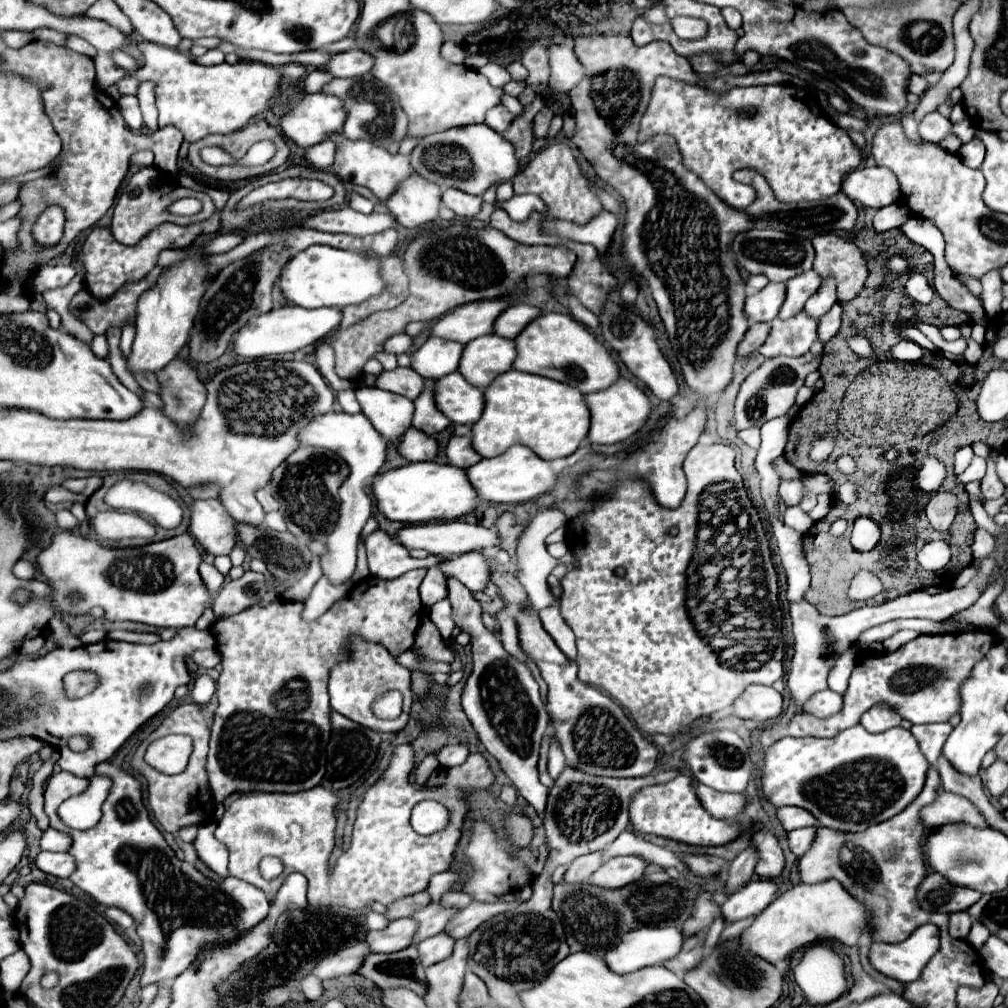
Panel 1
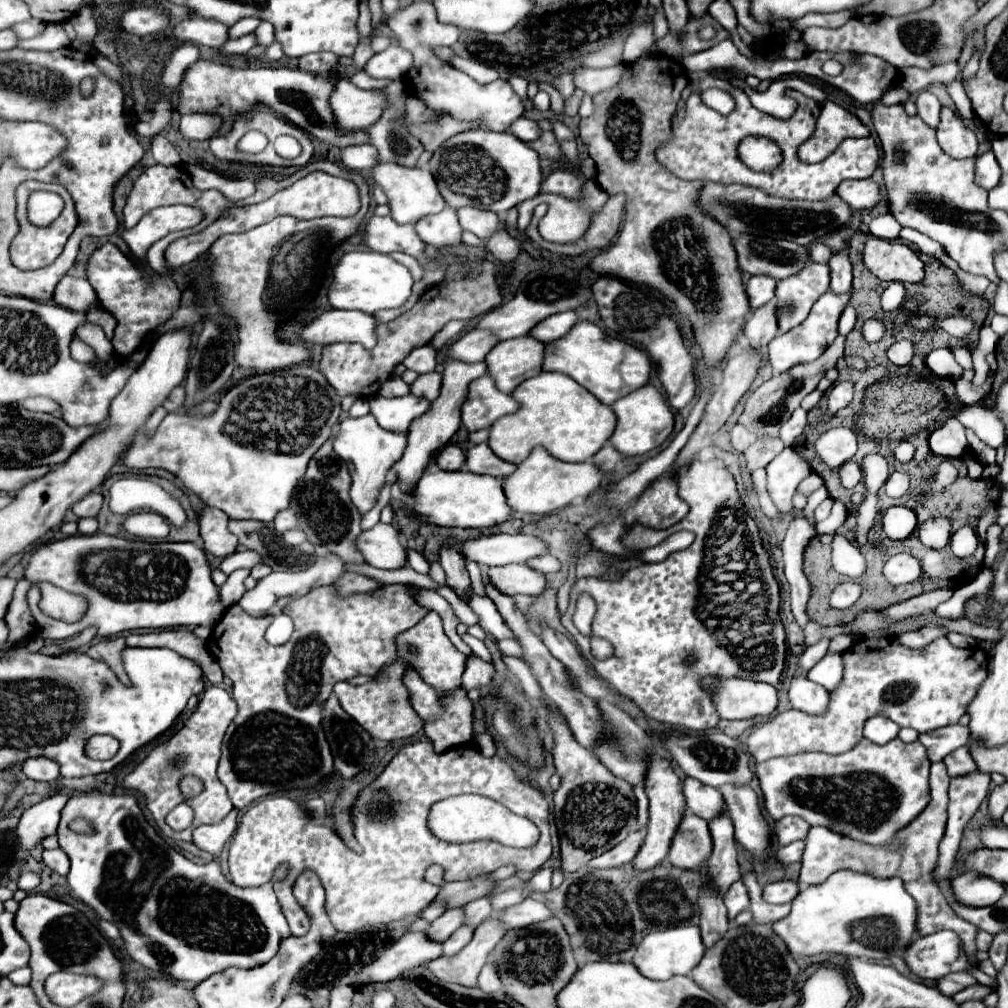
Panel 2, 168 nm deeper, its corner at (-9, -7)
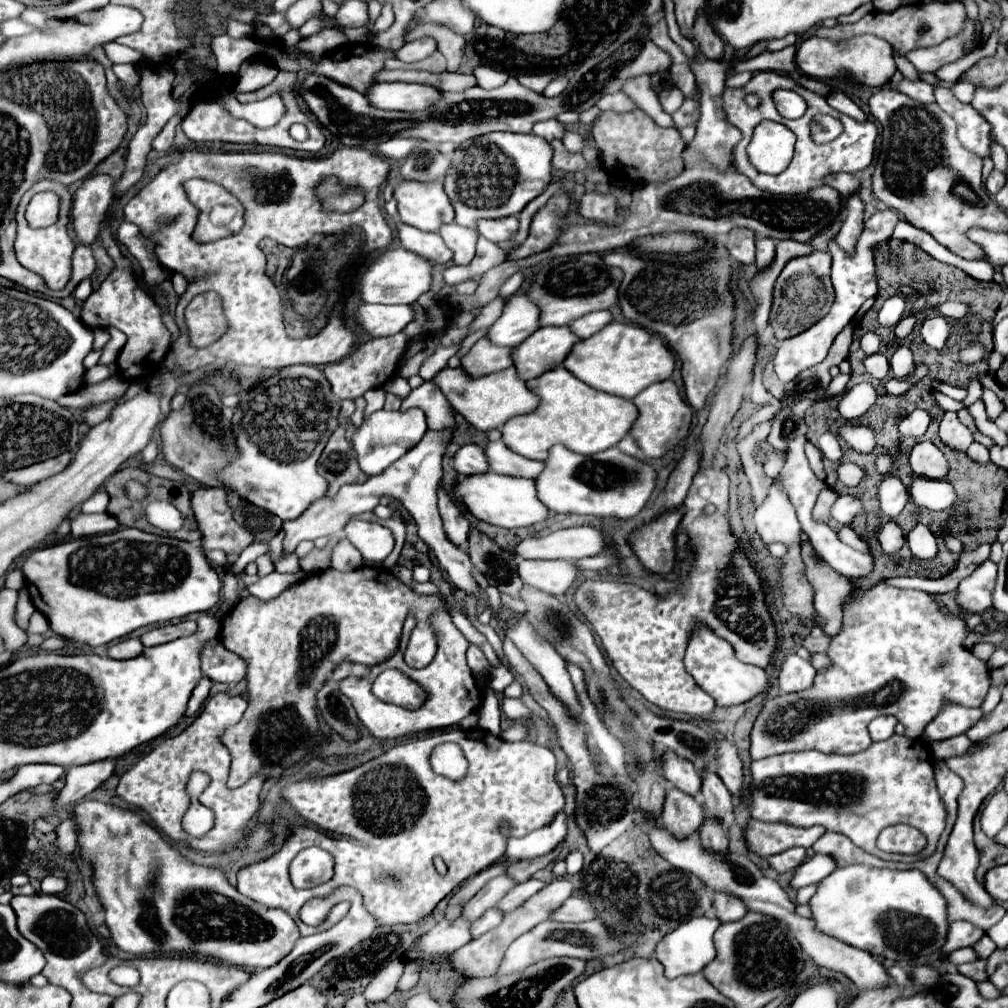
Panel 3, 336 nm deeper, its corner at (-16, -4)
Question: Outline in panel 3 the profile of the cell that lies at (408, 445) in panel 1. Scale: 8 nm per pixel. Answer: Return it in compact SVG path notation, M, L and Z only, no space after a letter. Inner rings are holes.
M464 445L454 455L454 469L460 475L474 475L474 473L486 473L488 463L484 449L478 445Z

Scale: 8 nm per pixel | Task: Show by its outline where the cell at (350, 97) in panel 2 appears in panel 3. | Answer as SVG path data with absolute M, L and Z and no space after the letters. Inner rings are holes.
M372 83L364 97L372 107L388 111L424 111L440 99L440 93L418 83Z

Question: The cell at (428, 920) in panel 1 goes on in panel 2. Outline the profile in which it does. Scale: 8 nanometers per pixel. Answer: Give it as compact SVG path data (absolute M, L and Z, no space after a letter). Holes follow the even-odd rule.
M485 896L485 898L479 898L479 900L473 900L473 902L469 902L467 906L465 906L465 914L467 914L467 924L469 922L473 922L475 926L479 926L483 920L487 920L489 916L491 916L491 912L493 912L493 908L491 908L491 900L489 900L489 896Z

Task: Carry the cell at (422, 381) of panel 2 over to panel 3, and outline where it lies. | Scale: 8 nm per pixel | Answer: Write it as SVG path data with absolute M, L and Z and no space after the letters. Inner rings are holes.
M446 367L433 378L433 382L440 388L444 397L450 401L454 411L460 413L466 421L470 421L478 431L500 429L510 417L530 413L538 405L538 397L530 393L526 383L516 377L514 367L508 367L506 371L490 373L480 379L468 377L464 371L460 371L460 367Z

